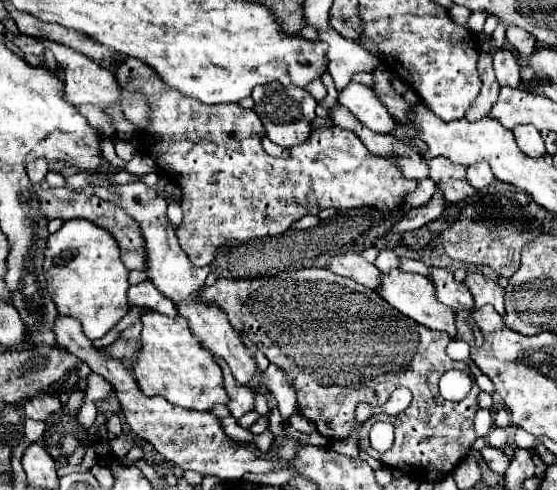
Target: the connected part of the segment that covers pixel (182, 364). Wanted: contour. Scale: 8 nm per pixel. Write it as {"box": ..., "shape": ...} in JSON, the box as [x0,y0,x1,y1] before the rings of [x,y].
{"box":[132,311,228,411],"shape":[[[148,311],[140,317],[140,321],[142,321],[140,349],[134,359],[132,371],[140,391],[146,397],[162,395],[166,401],[194,411],[210,411],[214,403],[228,401],[220,367],[216,365],[214,357],[210,357],[210,353],[202,349],[198,337],[190,333],[186,317],[182,315],[168,317],[158,311]]]}

